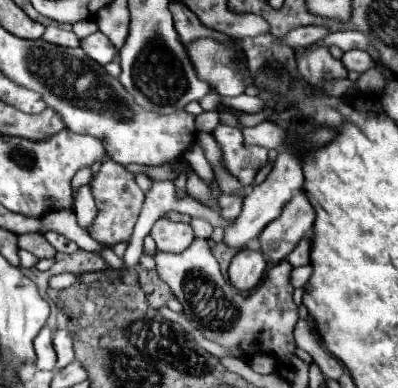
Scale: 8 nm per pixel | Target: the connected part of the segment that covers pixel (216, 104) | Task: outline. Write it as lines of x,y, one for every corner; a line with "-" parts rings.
210,88
210,94
200,100
200,106
202,106
204,110
216,110
216,112
222,112
222,110
224,110
224,112
232,112
232,114
246,114
246,112
240,112
240,110
236,110
236,108
232,108
232,106
226,106
226,104
222,102
220,94
218,94
214,88

